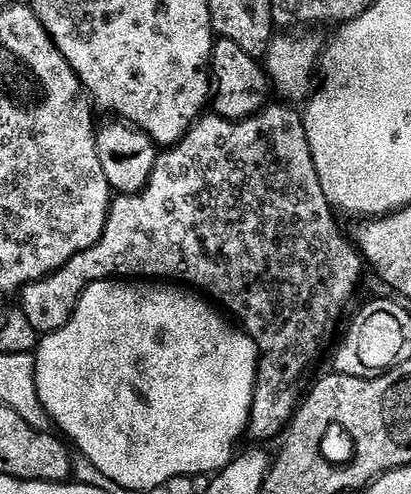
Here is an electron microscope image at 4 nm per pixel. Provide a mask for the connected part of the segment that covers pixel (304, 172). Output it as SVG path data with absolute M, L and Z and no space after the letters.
M271 103L269 106L263 106L261 109L259 109L257 113L255 113L254 116L248 116L243 120L225 120L224 117L215 116L213 114L206 114L203 115L201 118L195 120L190 130L184 135L182 135L182 139L179 140L177 144L167 147L165 150L159 151L158 161L156 162L156 166L152 170L152 178L148 178L148 186L144 186L144 190L140 190L139 192L137 192L136 194L132 194L131 196L123 196L121 194L118 194L113 197L110 206L110 213L108 214L108 218L106 219L106 225L104 226L104 234L100 238L100 242L96 242L96 246L92 246L88 250L84 250L80 254L76 254L72 258L68 258L68 262L64 262L64 266L60 266L52 274L48 274L44 278L40 278L39 280L37 280L36 282L32 282L28 286L24 286L20 293L20 299L22 299L22 303L20 303L20 309L22 310L24 317L28 318L29 325L32 326L32 329L34 329L34 331L39 334L49 334L63 328L64 325L69 322L70 315L74 313L74 308L80 302L80 298L84 294L84 290L88 290L88 286L90 284L95 284L96 282L100 282L101 280L117 280L119 278L153 278L155 281L158 282L185 282L187 285L189 285L191 289L197 290L199 293L205 294L207 297L209 297L211 301L217 302L219 305L226 304L227 309L225 308L225 311L229 313L231 317L238 316L239 321L237 320L237 323L241 325L247 336L250 336L254 339L254 343L257 344L259 350L258 377L256 378L256 382L254 383L254 401L252 402L252 410L250 411L250 426L248 429L249 439L254 439L251 440L254 442L266 442L262 440L270 440L273 438L273 436L278 435L278 437L281 437L283 433L285 433L286 426L290 423L290 419L294 416L295 411L300 403L300 392L298 396L298 383L301 382L302 375L304 375L305 372L309 370L310 363L312 363L313 360L317 358L318 351L320 351L322 348L322 339L324 339L325 336L329 334L330 327L332 327L333 324L337 322L338 315L340 315L342 312L342 307L344 307L345 304L353 298L354 291L356 291L358 288L358 279L360 279L362 276L362 268L364 269L364 261L357 247L355 247L355 245L351 243L351 241L348 239L347 233L345 236L345 234L342 233L340 229L338 229L337 218L339 219L339 217L336 215L335 209L330 207L328 198L324 194L324 186L320 186L320 178L316 174L316 162L312 158L312 150L308 146L308 138L306 137L306 122L303 113L299 111L299 109L298 112L296 109L294 109L297 107L287 106L285 103L282 103L283 105L272 104L273 103Z

